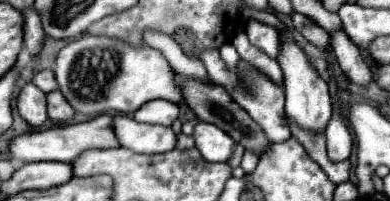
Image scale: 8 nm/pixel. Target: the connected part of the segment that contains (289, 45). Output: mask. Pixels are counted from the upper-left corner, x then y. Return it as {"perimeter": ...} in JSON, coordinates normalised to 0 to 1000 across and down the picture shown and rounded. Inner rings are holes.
{"perimeter":[[[715,164],[715,323],[726,353],[726,423],[731,423],[731,473],[736,473],[736,512],[731,512],[731,562],[741,582],[751,582],[751,602],[762,622],[772,622],[777,642],[792,652],[828,652],[849,592],[849,493],[844,493],[844,433],[838,413],[823,393],[823,373],[813,363],[813,343],[792,313],[782,254],[767,234],[762,204],[736,194],[726,164]]]}

